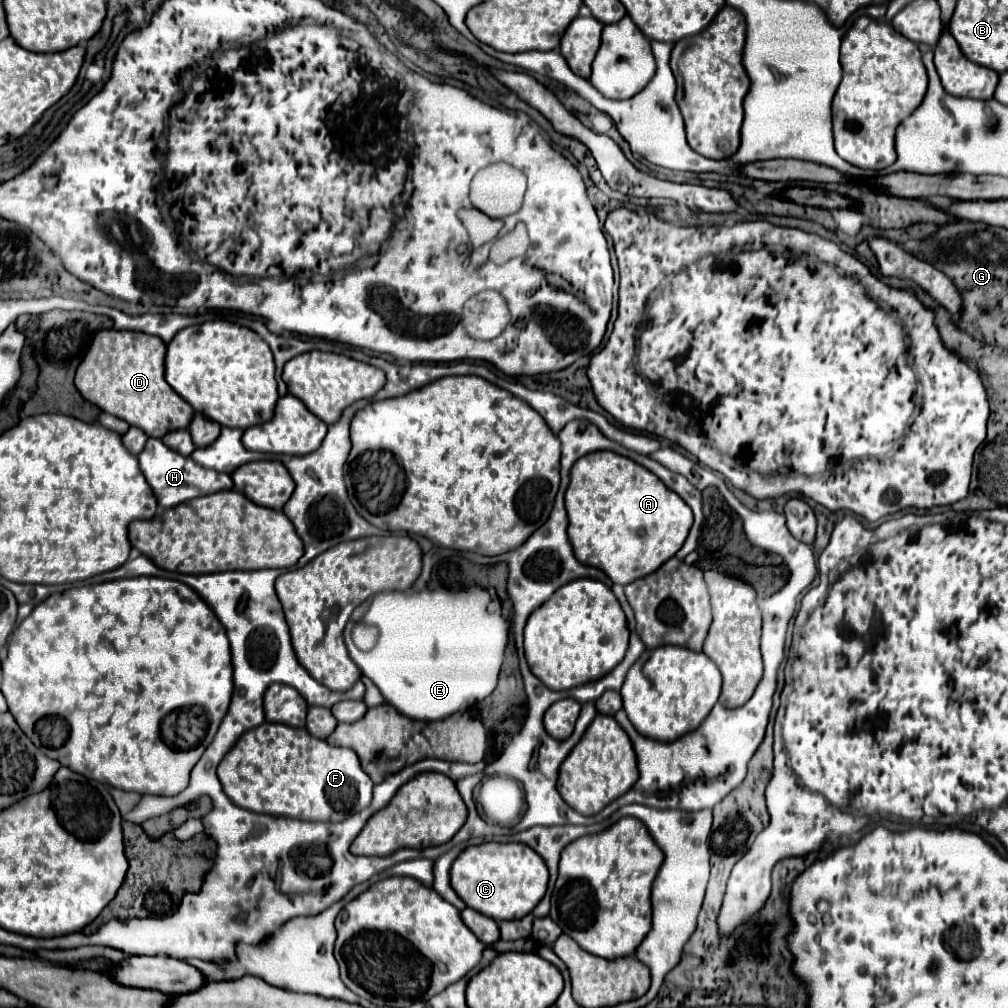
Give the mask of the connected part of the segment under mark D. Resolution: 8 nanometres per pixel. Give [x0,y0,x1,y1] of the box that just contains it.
[75,329,195,437]

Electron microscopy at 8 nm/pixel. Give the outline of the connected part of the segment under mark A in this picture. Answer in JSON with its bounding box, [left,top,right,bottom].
[565,451,693,585]

